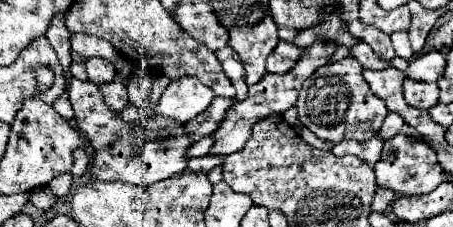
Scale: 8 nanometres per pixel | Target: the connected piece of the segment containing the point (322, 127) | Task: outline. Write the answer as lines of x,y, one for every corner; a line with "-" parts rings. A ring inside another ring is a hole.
345,57
339,63
327,63
319,67
303,83
295,107
299,111
299,121
317,137
331,143
339,143
343,139
367,141
369,137
375,137
377,129
381,129
381,121
389,113
385,101
377,101
377,97
369,91
369,85
363,79
363,67
355,57
-
349,117
357,117
357,121
351,125

